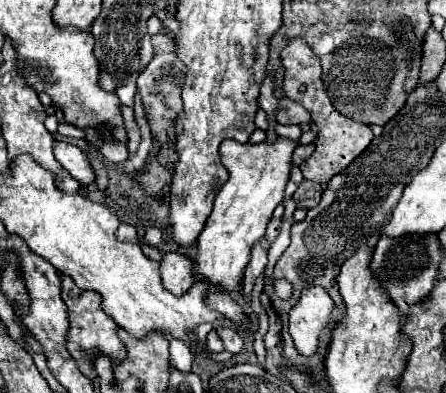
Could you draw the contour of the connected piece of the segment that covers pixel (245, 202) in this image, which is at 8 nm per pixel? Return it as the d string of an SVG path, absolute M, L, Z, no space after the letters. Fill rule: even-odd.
M280 136L274 144L270 144L268 140L260 144L240 144L234 140L224 140L220 144L222 164L228 170L230 178L218 192L214 200L214 210L202 234L198 236L196 272L202 274L208 284L218 286L224 292L238 288L254 242L264 236L274 208L284 200L284 188L290 180L292 170L292 152L298 144L298 140Z

